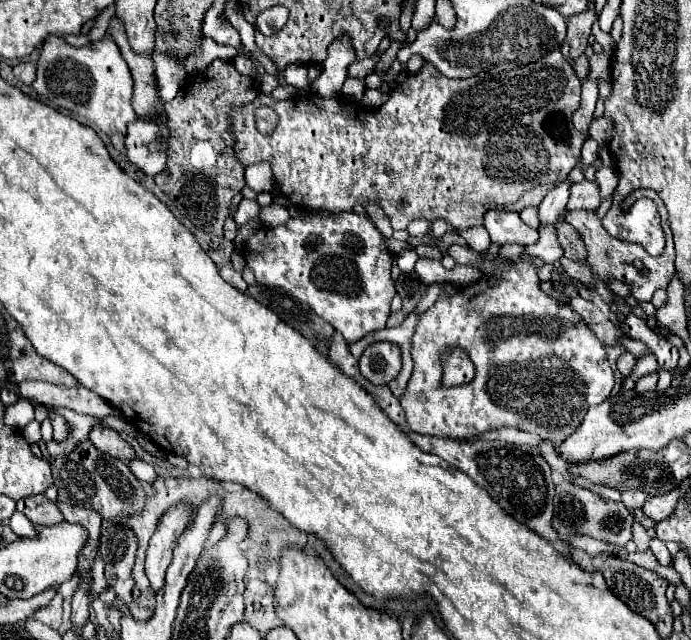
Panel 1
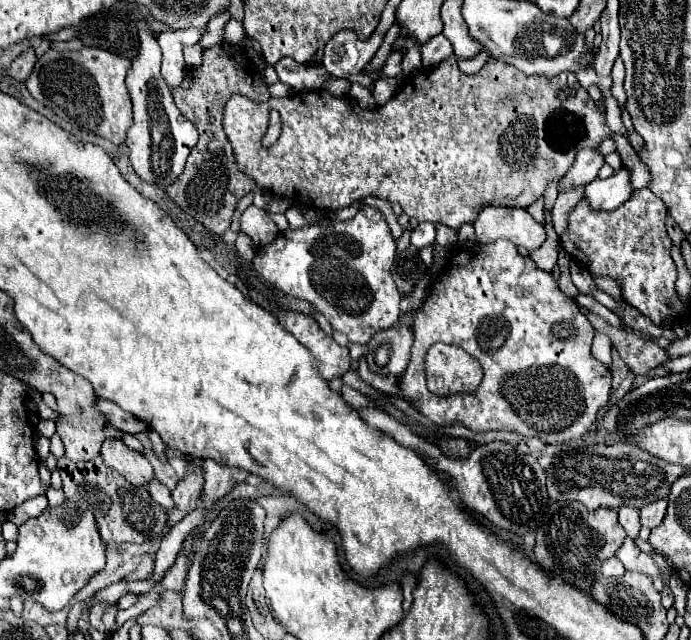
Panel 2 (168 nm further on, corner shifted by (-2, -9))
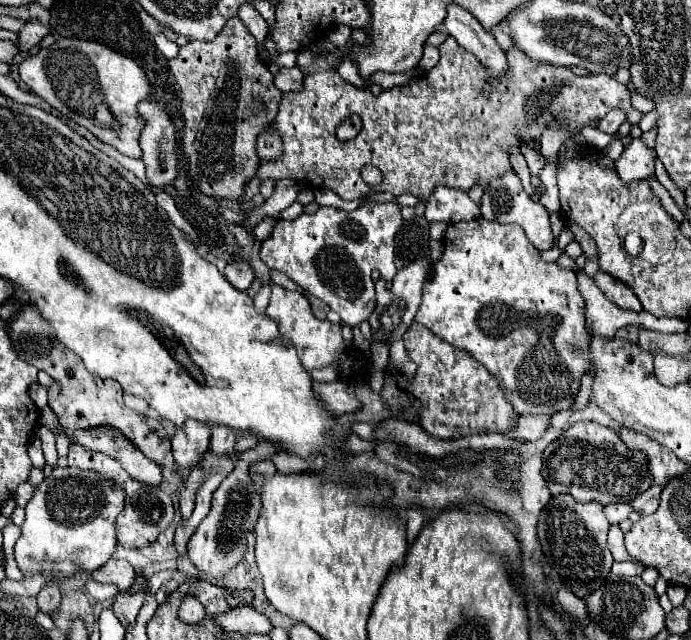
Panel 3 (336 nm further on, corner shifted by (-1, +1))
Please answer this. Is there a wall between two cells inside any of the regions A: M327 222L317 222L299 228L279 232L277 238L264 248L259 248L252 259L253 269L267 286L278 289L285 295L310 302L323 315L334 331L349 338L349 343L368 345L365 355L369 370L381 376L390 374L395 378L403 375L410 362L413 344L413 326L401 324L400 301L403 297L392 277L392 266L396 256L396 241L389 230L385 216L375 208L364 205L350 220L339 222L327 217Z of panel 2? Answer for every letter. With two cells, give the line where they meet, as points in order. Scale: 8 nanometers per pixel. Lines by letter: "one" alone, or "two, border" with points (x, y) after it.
A: two, border (398, 323), (396, 322), (378, 331), (367, 342), (368, 344)

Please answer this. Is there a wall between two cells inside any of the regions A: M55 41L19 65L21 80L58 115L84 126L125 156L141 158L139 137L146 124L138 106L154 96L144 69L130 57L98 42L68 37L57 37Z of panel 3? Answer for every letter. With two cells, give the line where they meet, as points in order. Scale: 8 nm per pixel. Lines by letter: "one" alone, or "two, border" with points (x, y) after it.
A: one

